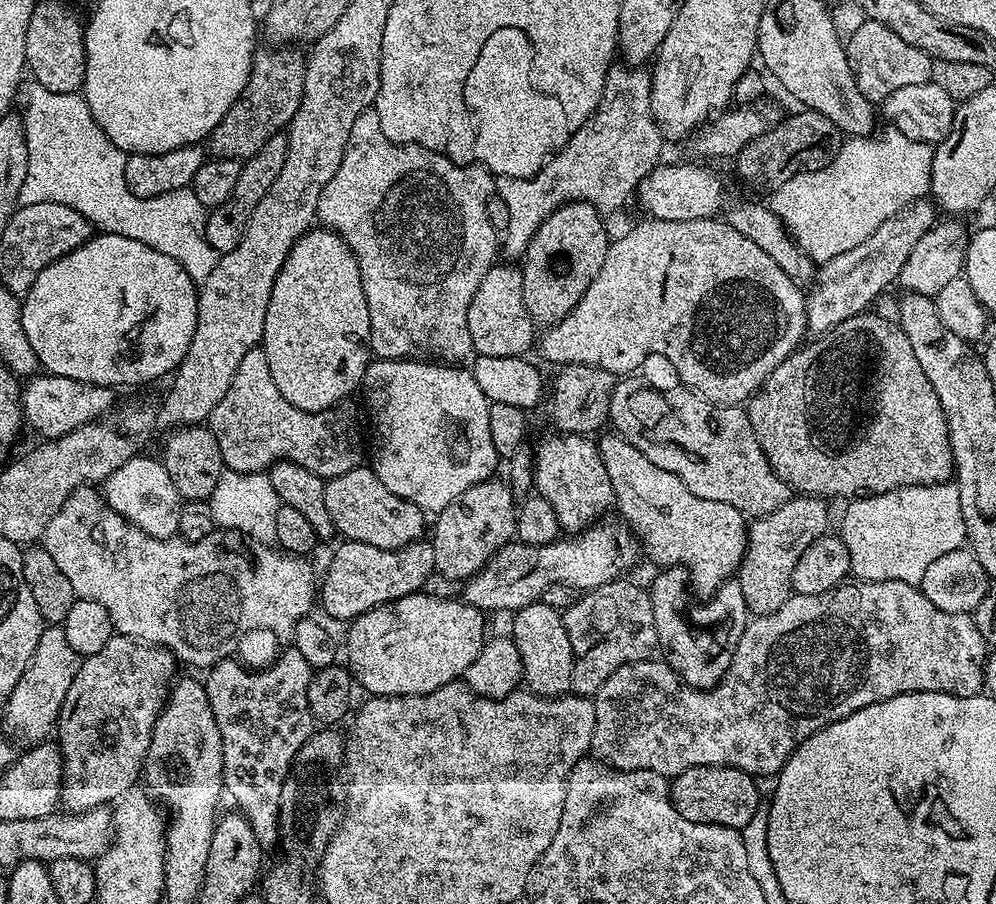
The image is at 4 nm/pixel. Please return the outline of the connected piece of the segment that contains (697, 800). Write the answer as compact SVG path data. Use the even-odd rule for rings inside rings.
M698 766L678 774L671 781L672 801L682 814L682 818L690 818L690 822L699 824L717 824L727 828L742 829L750 818L754 818L754 810L762 802L757 777L737 768L726 766Z

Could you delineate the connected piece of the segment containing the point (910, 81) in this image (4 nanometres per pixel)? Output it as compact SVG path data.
M865 19L863 23L846 36L846 49L854 81L868 100L879 102L901 86L918 86L933 79L933 57L910 46L910 42L902 42L902 38L898 38L894 30L882 26L882 22Z

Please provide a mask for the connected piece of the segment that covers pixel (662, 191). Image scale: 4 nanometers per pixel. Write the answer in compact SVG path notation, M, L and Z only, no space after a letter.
M661 162L642 178L634 193L645 217L666 222L710 220L721 215L724 204L724 184L716 172L696 164L667 164Z

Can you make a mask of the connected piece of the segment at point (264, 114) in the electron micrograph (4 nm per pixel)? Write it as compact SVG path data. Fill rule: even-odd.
M296 46L261 47L252 57L250 78L240 97L218 122L206 144L213 157L221 156L231 160L246 161L266 142L279 137L291 124L298 106L302 102L302 86L306 82L306 56Z

